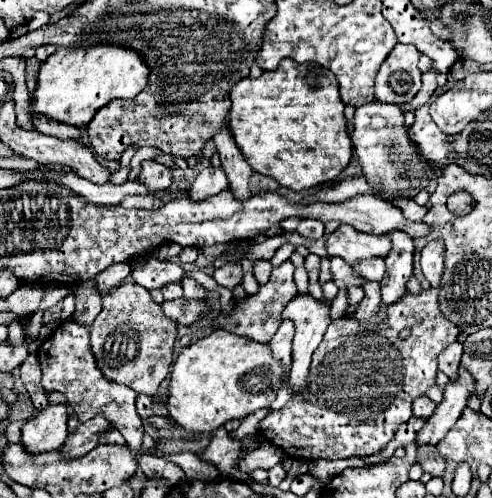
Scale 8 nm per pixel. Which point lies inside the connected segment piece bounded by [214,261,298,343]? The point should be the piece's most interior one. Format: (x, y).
(258, 317)

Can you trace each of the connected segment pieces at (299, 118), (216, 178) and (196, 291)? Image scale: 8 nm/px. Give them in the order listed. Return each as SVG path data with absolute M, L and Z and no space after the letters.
M284 59L276 71L264 71L258 79L242 79L228 91L228 95L232 101L226 119L228 129L244 159L256 173L268 175L292 191L304 191L334 179L350 163L352 143L346 133L344 103L338 93L336 77L328 69L316 63L300 65L292 59Z
M206 167L194 179L188 195L190 195L192 201L204 201L204 199L208 199L212 195L218 195L226 187L228 187L228 179L224 179L224 169L222 167L218 167L218 169Z
M184 277L182 279L182 287L184 287L184 297L188 299L204 299L206 297L206 289L200 285L200 283L196 283L194 279L190 279L190 277Z

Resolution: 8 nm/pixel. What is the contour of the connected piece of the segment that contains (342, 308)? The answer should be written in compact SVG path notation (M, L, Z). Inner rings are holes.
M340 289L338 297L332 301L330 305L330 317L332 319L340 319L348 309L348 297L346 297L346 289Z

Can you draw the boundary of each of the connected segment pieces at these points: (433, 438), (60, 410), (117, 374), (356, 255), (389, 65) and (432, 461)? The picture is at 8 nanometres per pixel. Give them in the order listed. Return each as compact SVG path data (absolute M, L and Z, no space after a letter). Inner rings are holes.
M460 367L460 377L448 383L448 387L444 389L442 403L418 431L416 445L438 445L460 417L462 409L466 407L468 395L472 391L474 391L474 379L468 375L468 371L462 371Z
M48 405L22 425L22 445L28 453L48 453L62 447L68 437L66 405Z
M122 283L108 293L102 295L102 311L96 317L96 321L90 327L90 347L96 357L98 369L104 373L106 379L128 385L136 393L154 395L160 387L160 383L168 377L170 365L172 365L172 353L174 343L178 341L178 323L168 319L162 313L162 307L150 297L150 291L136 283Z
M342 225L328 237L326 249L332 257L342 257L348 265L356 265L364 259L386 257L392 249L392 243L386 235L364 235L354 227Z
M396 43L376 75L376 99L382 103L408 103L420 91L420 51L414 45Z
M418 447L418 463L424 471L428 471L434 477L444 475L444 457L438 453L436 447Z

